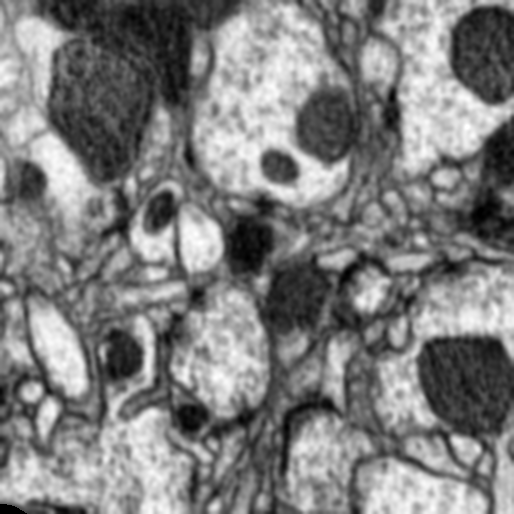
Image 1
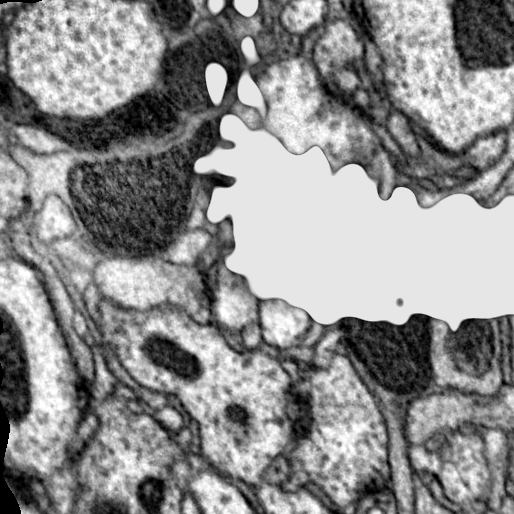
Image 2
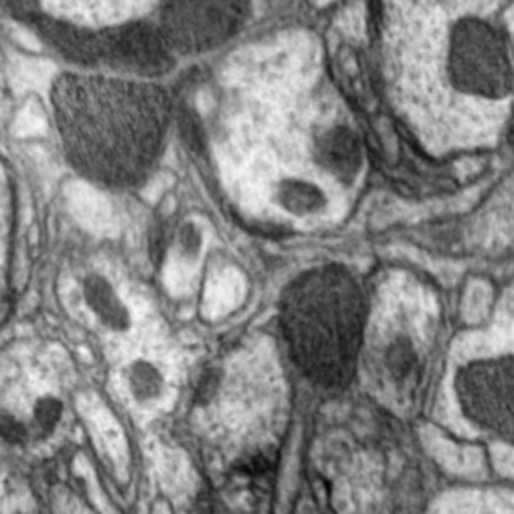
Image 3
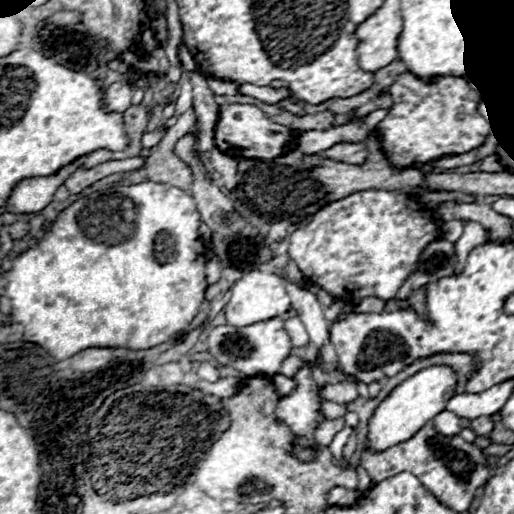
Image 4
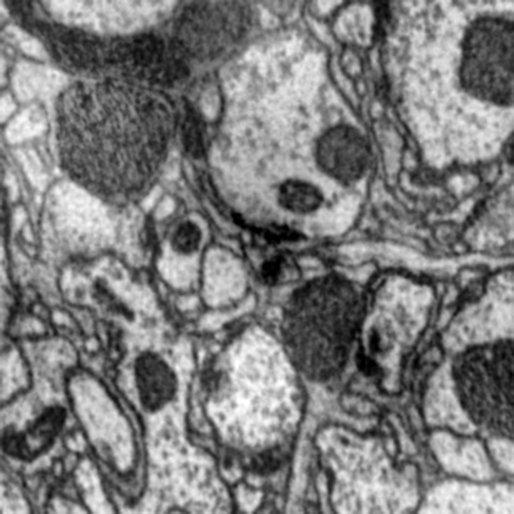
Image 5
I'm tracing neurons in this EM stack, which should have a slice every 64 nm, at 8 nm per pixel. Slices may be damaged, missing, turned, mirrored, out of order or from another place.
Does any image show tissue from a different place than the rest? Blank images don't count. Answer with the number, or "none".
none

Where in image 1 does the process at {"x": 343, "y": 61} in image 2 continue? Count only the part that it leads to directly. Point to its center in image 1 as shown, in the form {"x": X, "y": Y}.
{"x": 356, "y": 3}

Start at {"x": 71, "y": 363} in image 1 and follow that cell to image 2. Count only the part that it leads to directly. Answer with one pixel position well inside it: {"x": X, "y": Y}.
{"x": 229, "y": 512}

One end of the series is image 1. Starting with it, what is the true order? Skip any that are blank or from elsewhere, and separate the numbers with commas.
1, 4, 5, 3, 2

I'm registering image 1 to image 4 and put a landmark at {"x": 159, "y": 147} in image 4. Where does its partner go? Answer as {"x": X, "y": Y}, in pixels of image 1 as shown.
{"x": 380, "y": 202}

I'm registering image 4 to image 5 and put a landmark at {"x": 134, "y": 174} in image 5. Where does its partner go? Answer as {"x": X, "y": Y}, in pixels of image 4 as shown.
{"x": 178, "y": 412}

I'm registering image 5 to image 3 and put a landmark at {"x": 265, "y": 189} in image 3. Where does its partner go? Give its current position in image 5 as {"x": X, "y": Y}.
{"x": 269, "y": 192}

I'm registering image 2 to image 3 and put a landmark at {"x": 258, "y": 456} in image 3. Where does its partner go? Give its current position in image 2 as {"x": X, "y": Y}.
{"x": 373, "y": 472}

